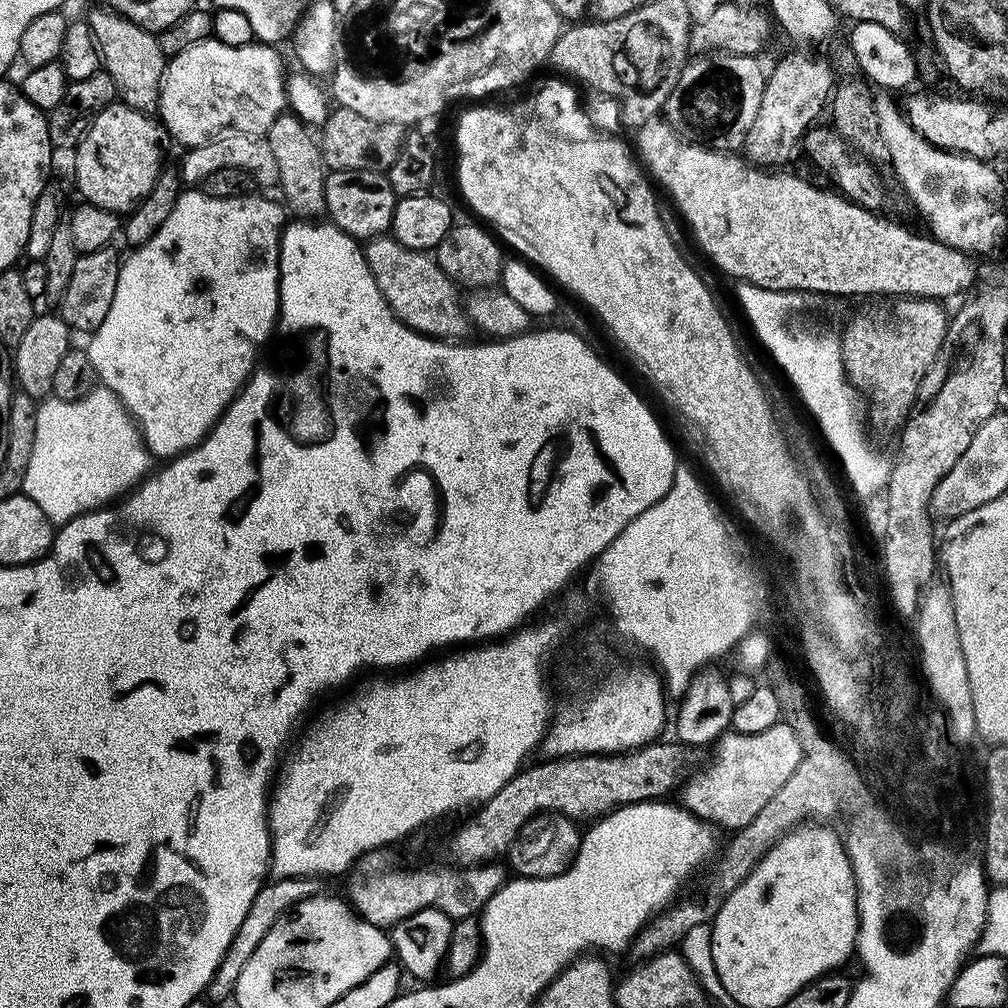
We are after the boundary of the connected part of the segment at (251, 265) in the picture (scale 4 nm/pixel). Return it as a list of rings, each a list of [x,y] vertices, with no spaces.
[[[188,188],[181,191],[178,198],[178,202],[175,203],[168,218],[165,222],[162,222],[162,226],[158,226],[158,234],[154,234],[154,238],[150,238],[144,244],[133,247],[129,256],[123,257],[120,265],[120,273],[118,274],[118,290],[114,290],[114,302],[110,302],[110,311],[107,312],[106,318],[102,321],[102,326],[98,326],[95,332],[91,333],[90,339],[92,340],[86,345],[86,351],[90,362],[94,366],[96,371],[96,379],[103,387],[108,388],[114,393],[118,399],[124,404],[124,408],[129,414],[131,419],[135,420],[143,437],[144,447],[152,453],[153,457],[160,458],[175,458],[182,452],[187,452],[189,448],[195,448],[205,436],[208,435],[208,431],[211,430],[216,423],[219,422],[222,413],[228,409],[228,405],[232,403],[233,398],[237,392],[244,387],[245,380],[252,375],[254,369],[257,367],[258,361],[256,361],[256,352],[260,352],[268,344],[268,339],[271,338],[272,332],[277,331],[278,321],[280,318],[280,240],[283,234],[283,229],[288,220],[288,214],[285,207],[277,200],[274,201],[264,196],[258,196],[258,193],[252,192],[246,196],[235,196],[234,198],[214,198],[210,194],[206,194],[202,188]]]

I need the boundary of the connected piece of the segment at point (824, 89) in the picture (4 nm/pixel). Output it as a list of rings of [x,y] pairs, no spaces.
[[[815,51],[790,52],[782,57],[767,73],[762,94],[762,106],[758,106],[758,118],[754,118],[754,126],[750,126],[750,134],[746,134],[742,152],[751,163],[757,166],[788,166],[791,160],[802,156],[804,133],[817,123],[820,111],[825,111],[830,100],[830,93],[834,87],[832,68],[820,56],[815,56]]]

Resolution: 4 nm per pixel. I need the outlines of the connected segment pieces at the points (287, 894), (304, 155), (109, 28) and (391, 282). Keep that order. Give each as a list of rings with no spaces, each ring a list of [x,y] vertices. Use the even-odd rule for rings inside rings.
[[[286,876],[273,879],[273,881],[273,884],[272,881],[265,882],[258,890],[254,902],[250,902],[250,910],[246,910],[246,918],[242,918],[242,926],[238,926],[238,934],[234,934],[234,942],[230,942],[214,978],[208,983],[206,996],[209,1001],[224,1000],[227,996],[229,999],[235,993],[238,974],[242,974],[242,966],[246,966],[250,954],[254,954],[258,942],[266,938],[270,926],[274,926],[278,917],[295,908],[298,902],[315,896],[318,892],[317,881],[306,876]]]
[[[285,114],[276,119],[274,126],[270,126],[266,139],[270,150],[274,150],[274,162],[278,162],[278,188],[284,191],[282,200],[287,211],[296,218],[323,217],[326,212],[326,190],[330,169],[324,163],[320,142],[313,129],[294,114]]]
[[[93,7],[91,11],[87,13],[86,19],[94,34],[94,42],[100,48],[103,71],[114,78],[117,97],[129,108],[155,109],[166,67],[166,58],[158,46],[156,36],[117,12],[111,12],[109,8]]]
[[[391,235],[375,237],[363,245],[364,257],[374,274],[374,282],[386,298],[390,310],[397,320],[408,325],[409,328],[420,332],[424,336],[434,336],[437,340],[448,340],[449,338],[464,338],[470,329],[470,321],[465,305],[456,297],[457,285],[451,280],[444,271],[441,270],[439,262],[427,252],[415,252],[406,246],[402,246]]]

